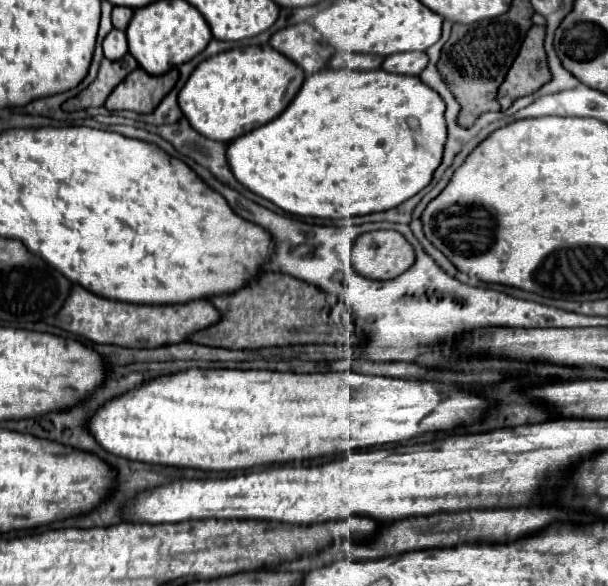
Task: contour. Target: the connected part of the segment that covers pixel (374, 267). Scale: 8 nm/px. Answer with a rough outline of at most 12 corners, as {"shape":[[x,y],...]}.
{"shape":[[397,231],[363,233],[351,247],[357,273],[393,279],[415,263]]}

